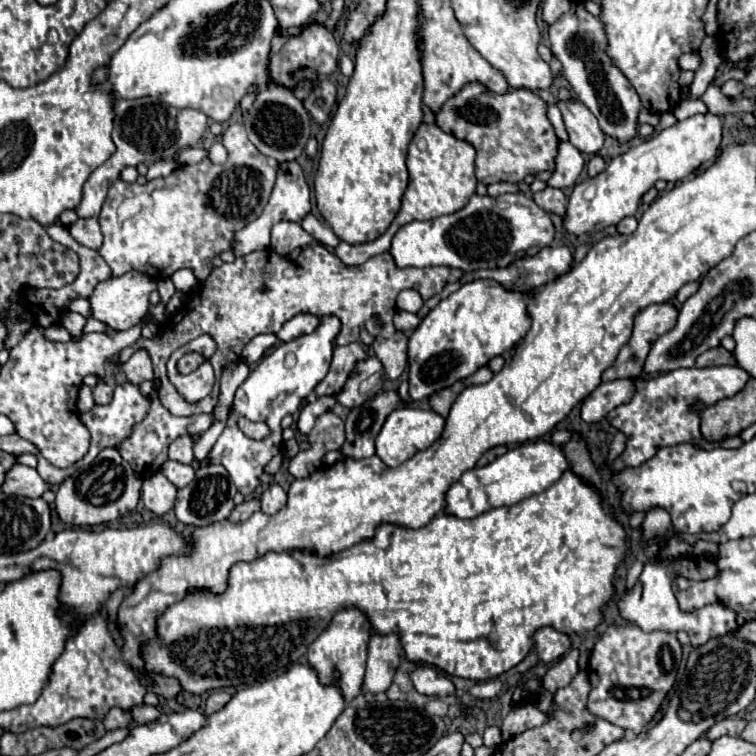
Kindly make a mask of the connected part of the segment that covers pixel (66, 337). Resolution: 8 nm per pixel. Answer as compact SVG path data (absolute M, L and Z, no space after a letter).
M60 324L47 327L45 329L45 338L53 342L68 342L72 339L68 331Z

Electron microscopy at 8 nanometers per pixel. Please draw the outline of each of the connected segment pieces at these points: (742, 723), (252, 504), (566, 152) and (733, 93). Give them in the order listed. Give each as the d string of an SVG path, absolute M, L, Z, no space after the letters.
M728 717L728 719L722 719L718 721L716 725L712 725L706 733L704 733L704 739L708 741L714 741L722 735L732 735L732 737L738 737L740 731L746 727L746 719L740 719L740 717Z
M256 497L248 502L244 502L240 505L236 505L228 517L230 523L242 523L249 518L250 514L261 509L261 499Z
M560 141L558 143L558 155L554 159L556 169L552 173L552 177L546 181L548 187L572 187L584 169L584 159L580 155L580 151L576 147L572 147L572 143Z
M730 79L730 81L726 81L726 83L722 85L722 93L724 93L726 97L740 97L742 91L744 91L744 83L742 83L742 81Z

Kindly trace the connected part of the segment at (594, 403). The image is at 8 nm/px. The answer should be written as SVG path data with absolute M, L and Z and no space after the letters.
M614 379L610 383L600 383L582 401L582 419L586 423L600 421L620 403L628 403L628 399L632 399L632 391L634 391L632 379Z

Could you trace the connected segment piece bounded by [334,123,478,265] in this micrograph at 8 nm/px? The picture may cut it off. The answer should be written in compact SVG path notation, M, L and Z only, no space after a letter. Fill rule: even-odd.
M422 123L418 131L414 133L414 139L410 141L408 147L408 157L406 157L406 167L408 167L408 189L402 197L402 207L396 215L396 219L390 223L384 235L380 235L374 241L360 243L360 245L350 245L350 243L340 243L334 253L340 257L342 263L346 265L360 265L368 261L370 257L388 251L392 235L406 223L410 221L428 221L436 219L440 215L450 215L452 211L458 211L468 203L468 199L476 193L476 175L474 175L474 147L466 141L456 139L454 135L444 133L438 125L428 125ZM424 139L424 141L420 141ZM422 143L422 145L420 145Z

